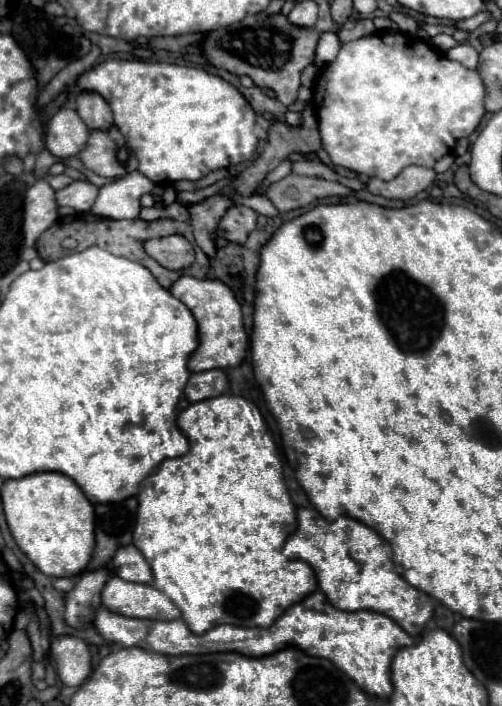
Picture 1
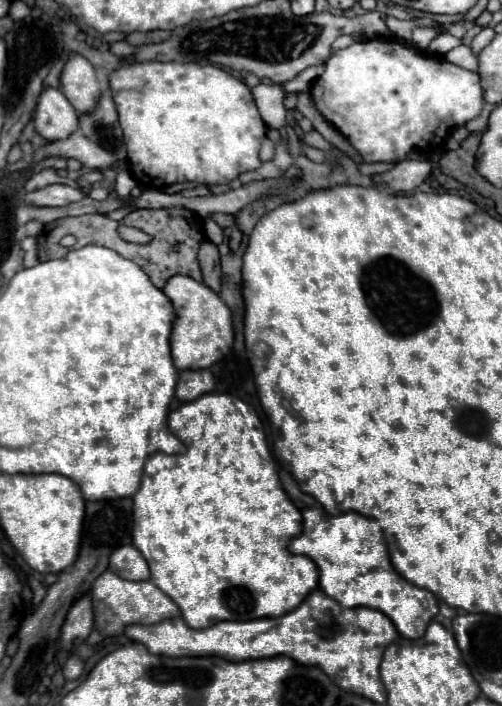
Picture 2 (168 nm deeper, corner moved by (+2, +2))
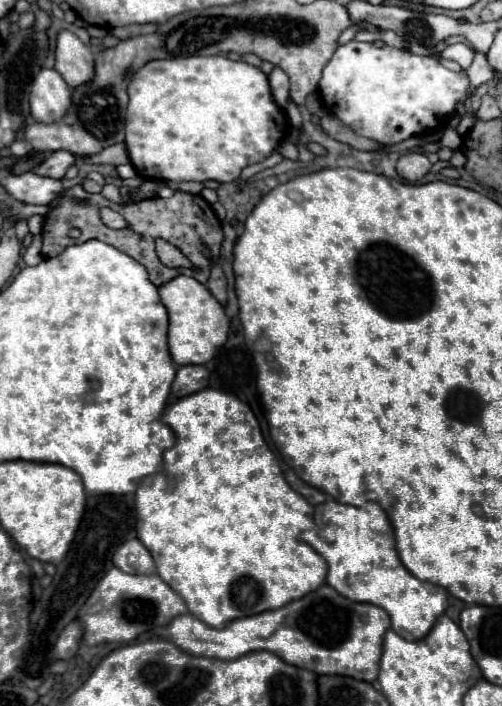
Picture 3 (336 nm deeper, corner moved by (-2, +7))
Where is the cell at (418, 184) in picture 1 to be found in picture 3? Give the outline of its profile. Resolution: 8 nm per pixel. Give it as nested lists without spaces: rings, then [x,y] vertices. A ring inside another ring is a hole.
[[[409,152],[401,156],[397,162],[397,174],[407,182],[421,180],[429,172],[429,168],[431,168],[431,162],[421,152]]]

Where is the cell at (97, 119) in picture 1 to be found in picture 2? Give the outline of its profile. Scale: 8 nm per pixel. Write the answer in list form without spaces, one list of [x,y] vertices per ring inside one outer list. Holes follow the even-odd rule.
[[[69,53],[61,71],[61,91],[77,113],[91,111],[101,95],[93,65],[79,53]]]

